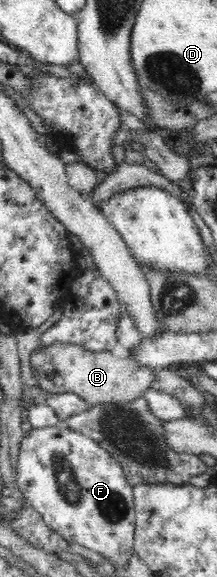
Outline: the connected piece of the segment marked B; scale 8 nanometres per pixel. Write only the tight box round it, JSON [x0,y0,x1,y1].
[31,342,156,409]

